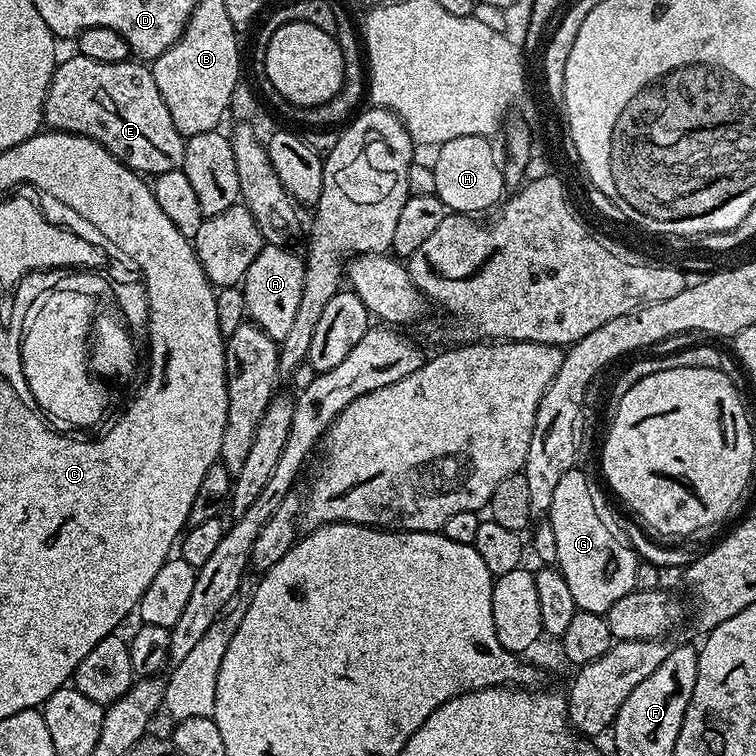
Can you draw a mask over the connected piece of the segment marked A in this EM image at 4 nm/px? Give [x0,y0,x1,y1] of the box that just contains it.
[242,246,306,342]

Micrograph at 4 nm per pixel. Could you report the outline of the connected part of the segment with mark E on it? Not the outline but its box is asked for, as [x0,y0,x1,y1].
[44,54,186,178]

